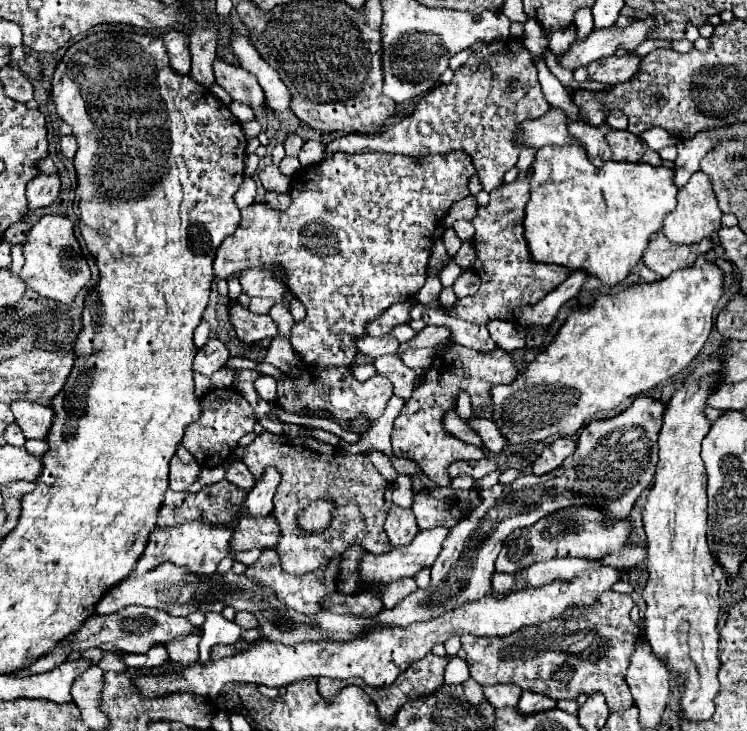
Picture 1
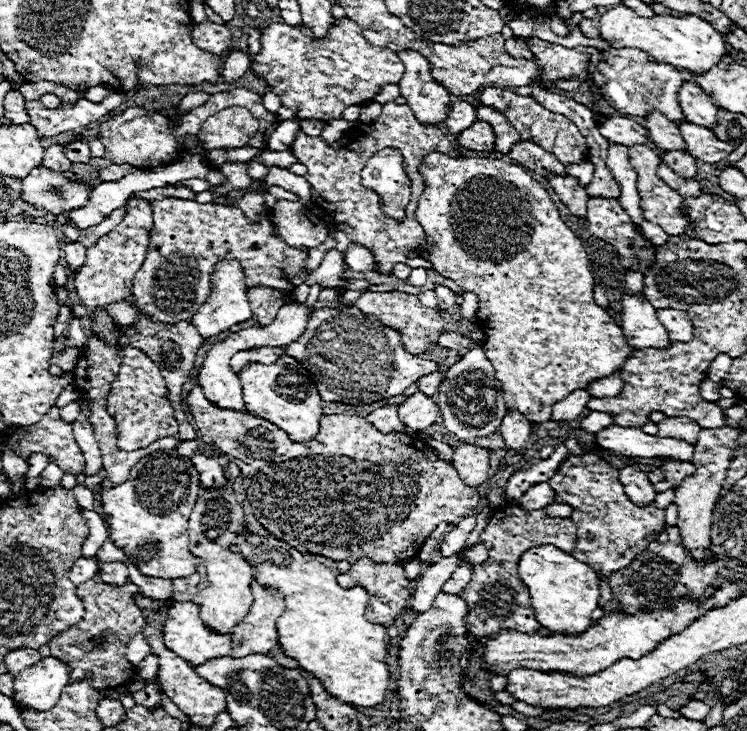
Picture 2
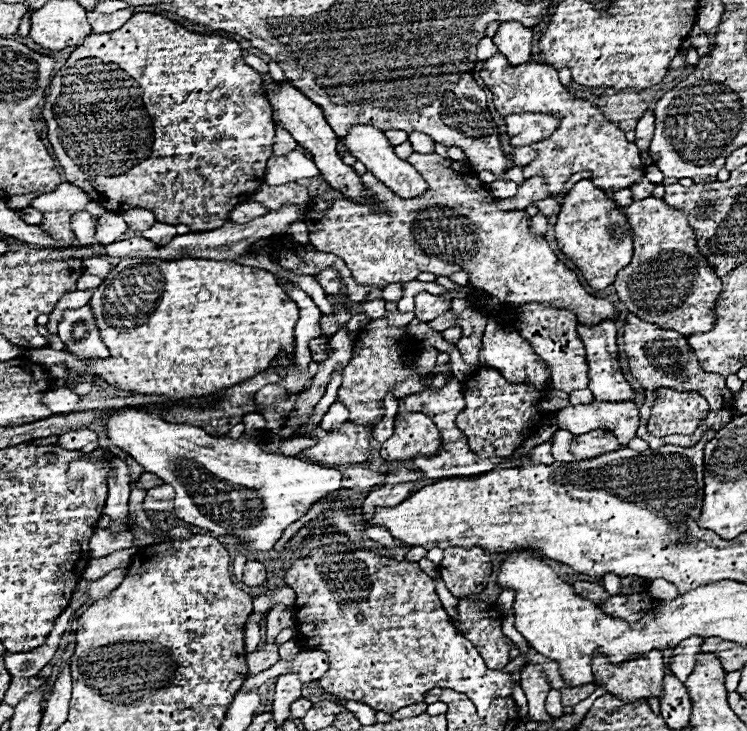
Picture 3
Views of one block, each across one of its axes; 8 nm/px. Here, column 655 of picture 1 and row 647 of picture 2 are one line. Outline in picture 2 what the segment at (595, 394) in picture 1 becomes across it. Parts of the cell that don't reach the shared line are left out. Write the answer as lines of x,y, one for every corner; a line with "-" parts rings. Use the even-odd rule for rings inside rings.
250,534
244,544
238,544
234,548
236,552
244,554
244,558
254,566
254,578
262,586
278,586
280,594
284,596
286,610
276,620
278,628
278,644
282,646
284,654
288,658
294,658
298,666
306,672
310,672
314,678
318,678
326,692
332,694
332,698
340,700
342,704
350,706
364,706
374,708
384,704
386,690
390,684
390,670
386,664
386,646
388,646
388,634
386,628
380,624
370,624
364,616
368,594
362,586
342,588
336,582
336,576
330,568
326,568
322,562
314,560
310,554
300,554
284,540
278,540
274,536
254,536

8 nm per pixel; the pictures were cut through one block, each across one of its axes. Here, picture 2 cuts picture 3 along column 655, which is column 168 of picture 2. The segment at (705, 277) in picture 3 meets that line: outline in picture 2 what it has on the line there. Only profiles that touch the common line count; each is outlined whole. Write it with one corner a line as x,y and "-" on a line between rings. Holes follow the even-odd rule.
182,198
150,200
150,206
154,216
148,244
150,252
134,276
132,294
138,308
160,322
176,324
194,316
210,294
210,276
220,258
238,258
244,264
248,288
264,284
292,292
306,280
306,274
302,274
306,248
290,248
280,236
272,236
274,226
270,216
252,226
236,206
198,204

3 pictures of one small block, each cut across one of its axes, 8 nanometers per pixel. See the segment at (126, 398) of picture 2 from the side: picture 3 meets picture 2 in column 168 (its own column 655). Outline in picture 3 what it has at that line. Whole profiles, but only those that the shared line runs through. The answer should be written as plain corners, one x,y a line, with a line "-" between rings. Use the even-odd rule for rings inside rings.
658,390
658,400
652,406
648,432
652,436
692,434
708,412
705,398
696,392

